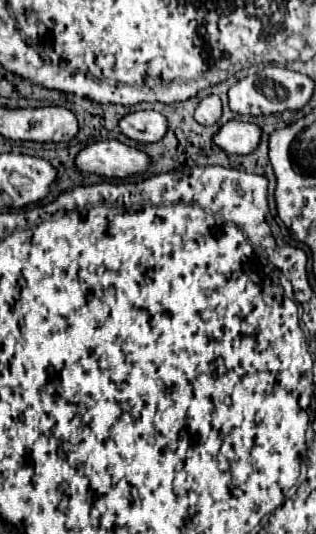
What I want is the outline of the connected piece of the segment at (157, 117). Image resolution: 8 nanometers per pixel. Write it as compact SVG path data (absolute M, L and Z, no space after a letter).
M155 110L129 112L119 120L119 128L135 142L159 142L167 132L167 118Z

